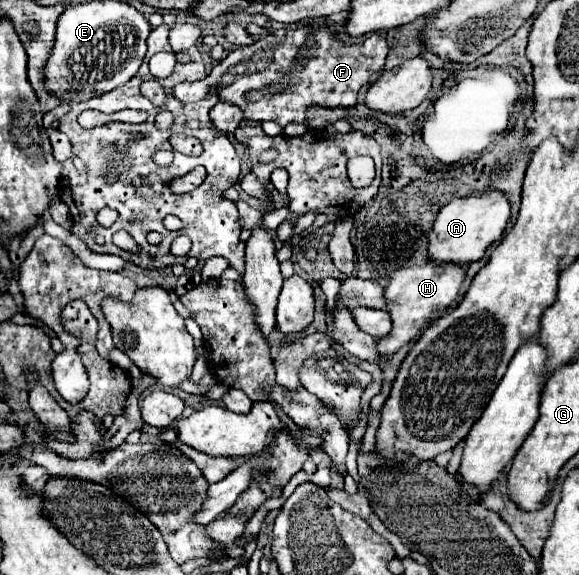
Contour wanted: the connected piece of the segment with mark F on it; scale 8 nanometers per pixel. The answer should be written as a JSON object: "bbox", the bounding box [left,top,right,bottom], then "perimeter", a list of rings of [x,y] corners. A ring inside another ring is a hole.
{"bbox":[173,25,389,127],"perimeter":[[[301,25],[295,29],[277,29],[275,33],[265,35],[253,45],[237,47],[235,51],[231,51],[223,61],[219,61],[219,65],[211,69],[211,73],[203,81],[179,83],[173,89],[173,95],[179,97],[179,101],[188,103],[203,99],[203,95],[215,93],[221,101],[237,105],[245,113],[247,121],[255,121],[255,123],[275,121],[281,127],[285,127],[287,123],[305,123],[305,113],[311,103],[319,103],[323,107],[353,107],[359,89],[369,85],[375,73],[383,71],[387,51],[389,47],[385,39],[377,33],[365,39],[365,43],[347,45],[339,41],[333,33],[329,33],[325,27],[315,29],[311,25]]]}

